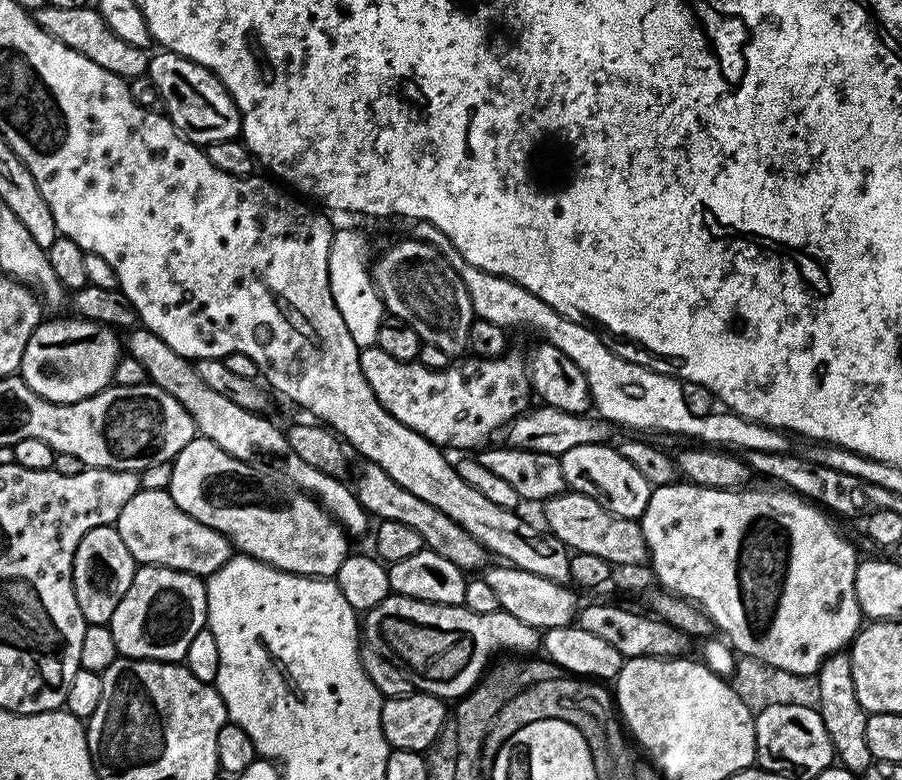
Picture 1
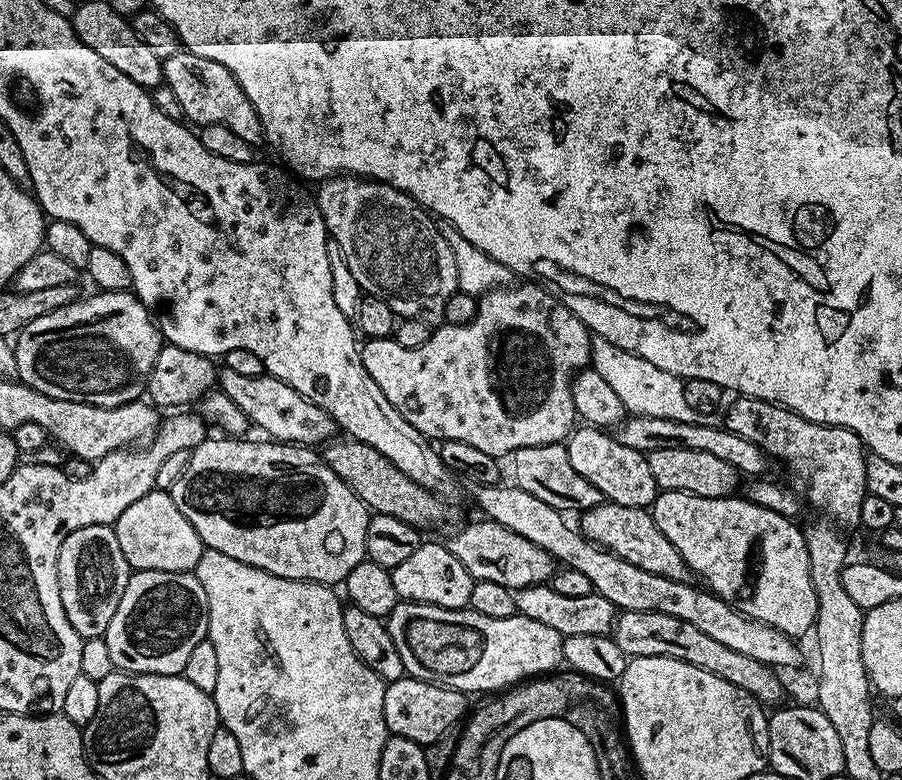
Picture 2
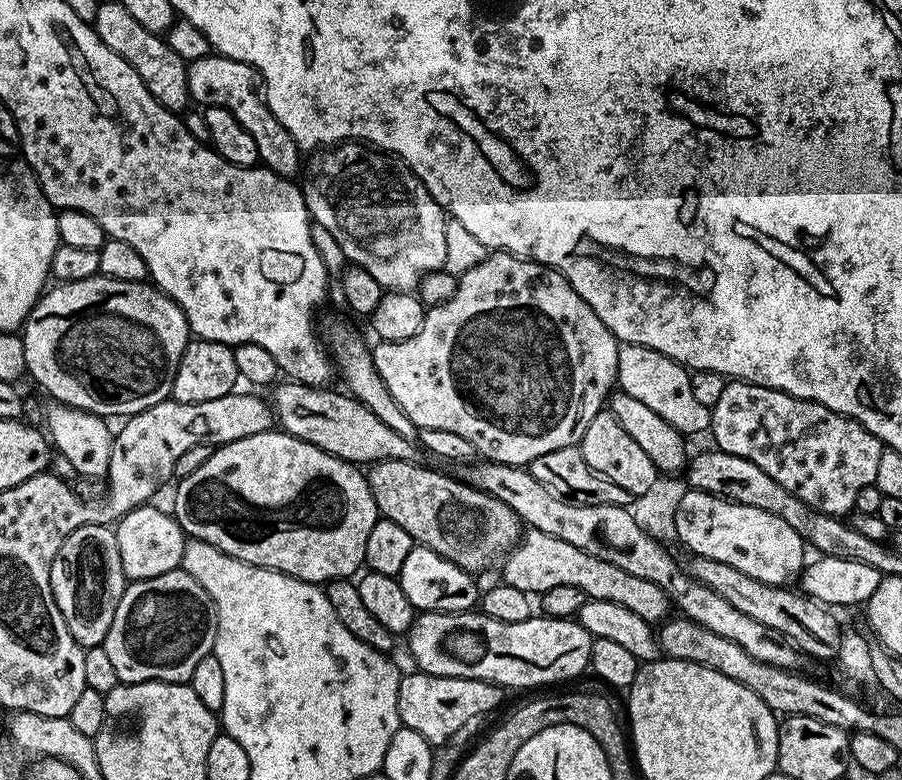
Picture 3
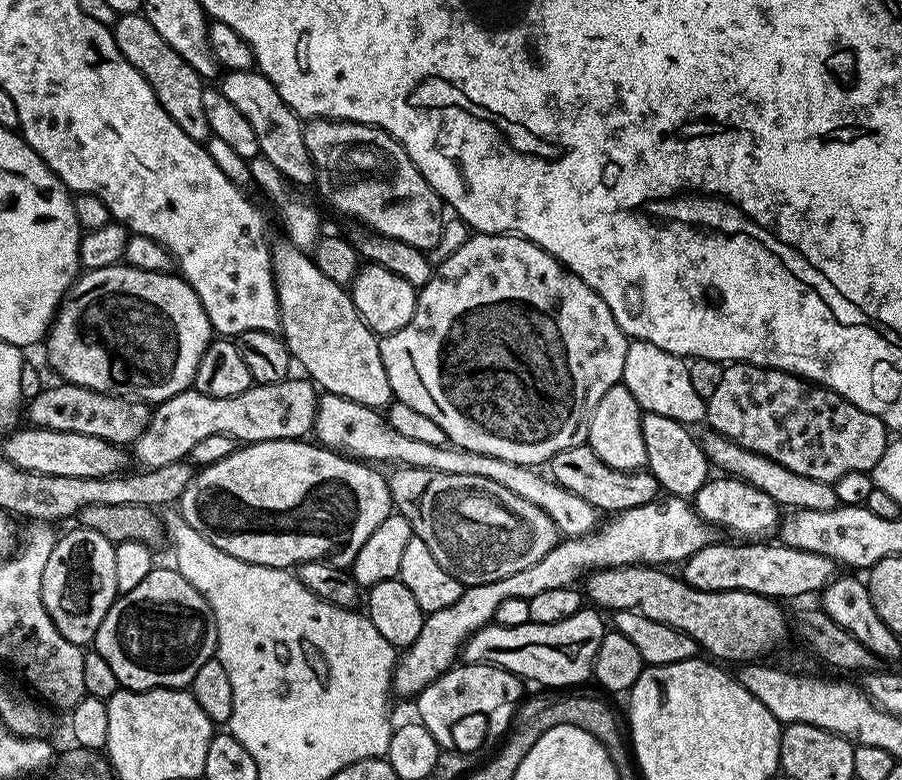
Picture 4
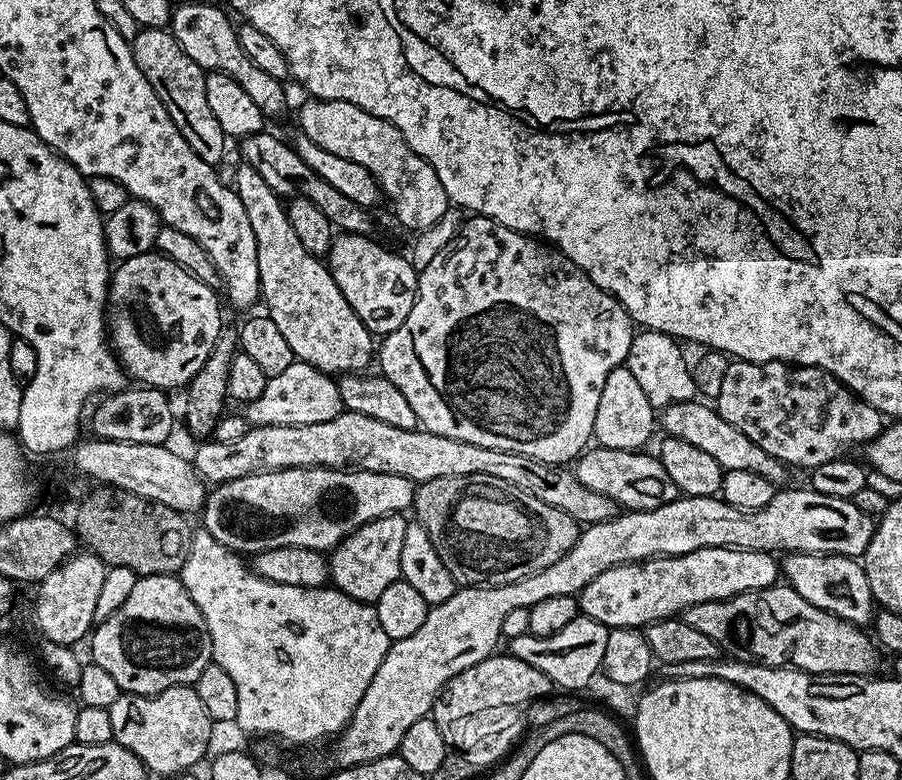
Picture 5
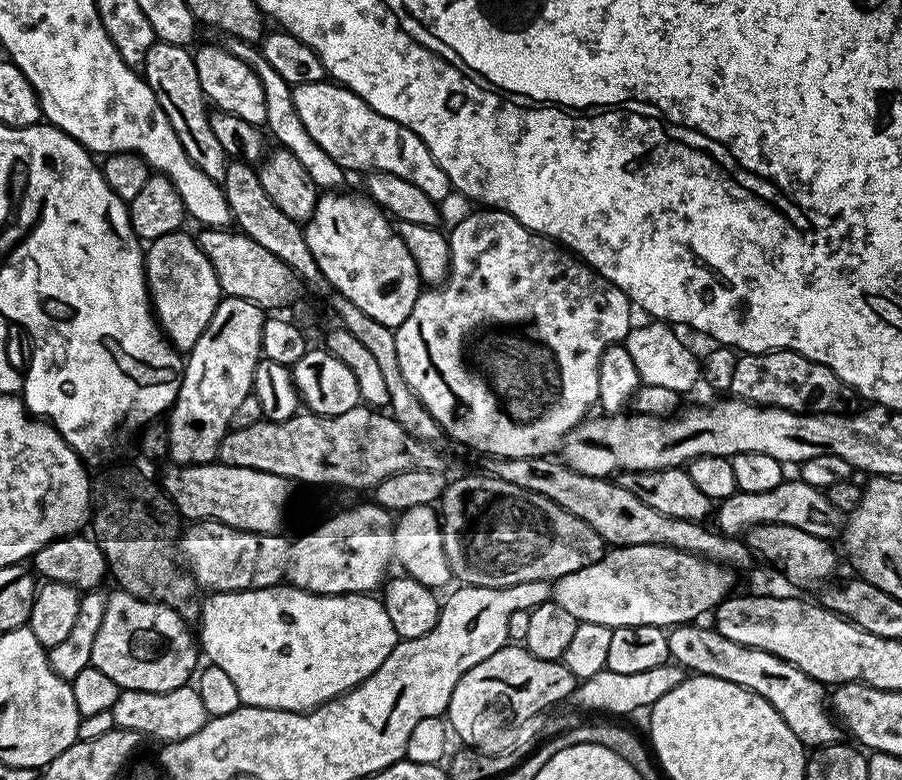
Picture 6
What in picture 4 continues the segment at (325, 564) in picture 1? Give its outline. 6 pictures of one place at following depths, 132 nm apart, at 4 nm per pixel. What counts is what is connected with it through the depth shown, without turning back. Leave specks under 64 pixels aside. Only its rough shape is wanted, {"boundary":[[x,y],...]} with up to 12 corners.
{"boundary":[[319,443],[244,444],[180,516],[242,562],[351,565],[385,473]]}

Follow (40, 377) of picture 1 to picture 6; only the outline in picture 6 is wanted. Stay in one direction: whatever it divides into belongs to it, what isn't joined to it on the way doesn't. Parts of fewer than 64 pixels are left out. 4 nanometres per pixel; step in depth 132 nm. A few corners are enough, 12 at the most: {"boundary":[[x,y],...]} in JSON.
{"boundary":[[186,232],[147,245],[146,285],[169,344],[191,352],[222,299]]}

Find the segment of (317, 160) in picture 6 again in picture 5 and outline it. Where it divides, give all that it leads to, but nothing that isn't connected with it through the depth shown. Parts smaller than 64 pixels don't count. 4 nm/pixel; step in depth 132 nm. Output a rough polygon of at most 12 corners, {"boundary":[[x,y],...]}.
{"boundary":[[177,3],[172,37],[205,72],[234,78],[265,117],[285,85],[263,73],[216,4]]}

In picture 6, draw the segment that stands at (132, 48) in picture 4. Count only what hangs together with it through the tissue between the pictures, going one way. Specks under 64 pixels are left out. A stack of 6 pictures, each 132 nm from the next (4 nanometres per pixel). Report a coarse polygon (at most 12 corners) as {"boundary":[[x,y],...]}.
{"boundary":[[157,42],[142,72],[182,150],[226,172],[193,53]]}

